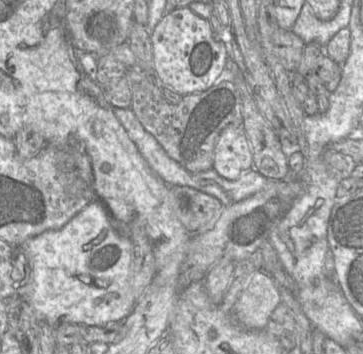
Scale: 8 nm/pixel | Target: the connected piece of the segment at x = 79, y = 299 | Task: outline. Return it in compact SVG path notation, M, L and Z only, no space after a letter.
M92 201L90 204L88 204L85 208L83 208L80 212L78 212L71 220L69 220L62 228L58 230L49 230L45 231L35 237L32 237L25 241L20 247L23 249L23 251L26 253L28 259L29 259L29 264L30 264L30 278L28 281L28 284L26 286L23 286L21 290L18 291L18 295L26 300L30 306L33 308L35 311L36 315L38 316L38 326L39 326L39 319L46 321L49 325L53 327L58 327L62 323L71 323L71 324L79 324L79 325L90 325L90 326L99 326L103 327L106 324L110 322L118 322L118 321L123 321L127 316L133 311L135 305L136 305L136 300L133 295L132 287L131 287L131 279L130 279L130 261L131 261L131 251L132 251L132 244L130 242L130 239L128 237L123 237L119 235L111 226L111 223L107 217L107 214L105 212L105 209L97 202L97 201Z

